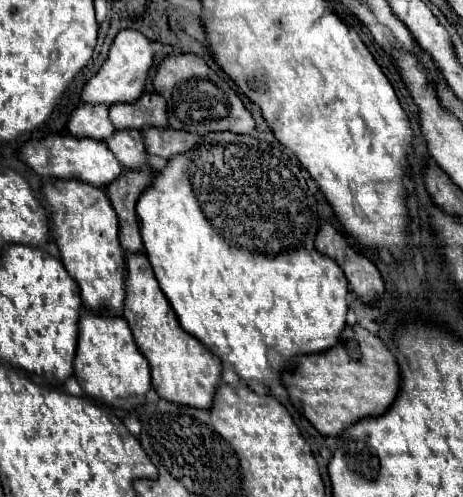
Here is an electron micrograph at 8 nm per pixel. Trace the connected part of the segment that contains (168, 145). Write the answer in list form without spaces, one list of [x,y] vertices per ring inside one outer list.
[[[146,128],[144,144],[150,154],[170,160],[176,154],[184,154],[194,148],[196,138],[188,132],[176,132],[172,128]]]

